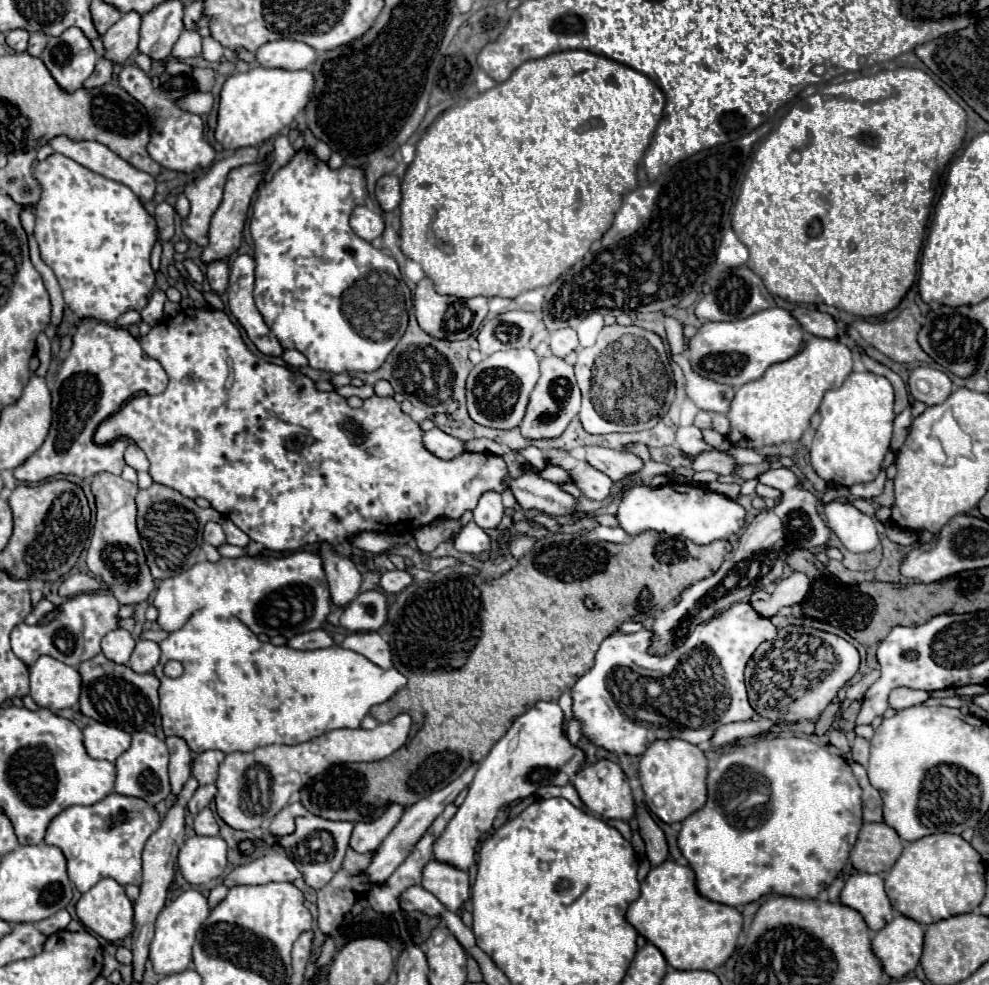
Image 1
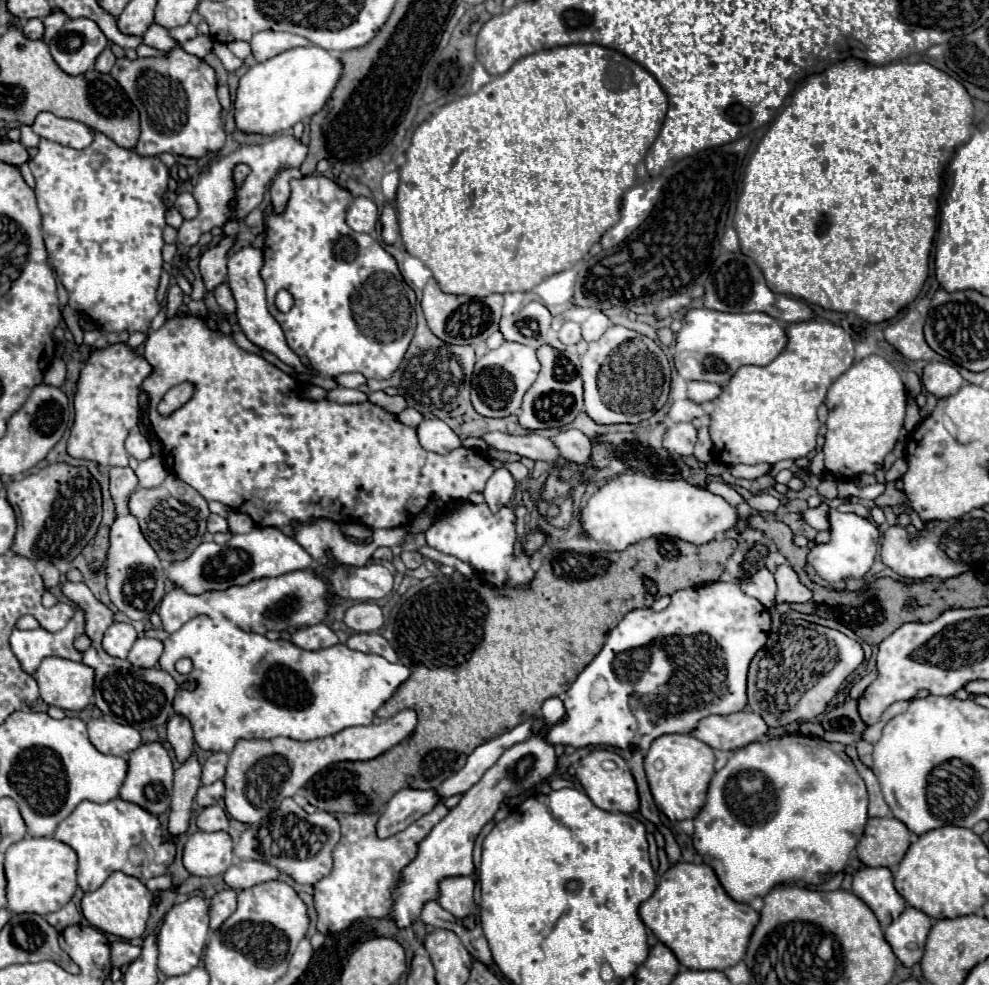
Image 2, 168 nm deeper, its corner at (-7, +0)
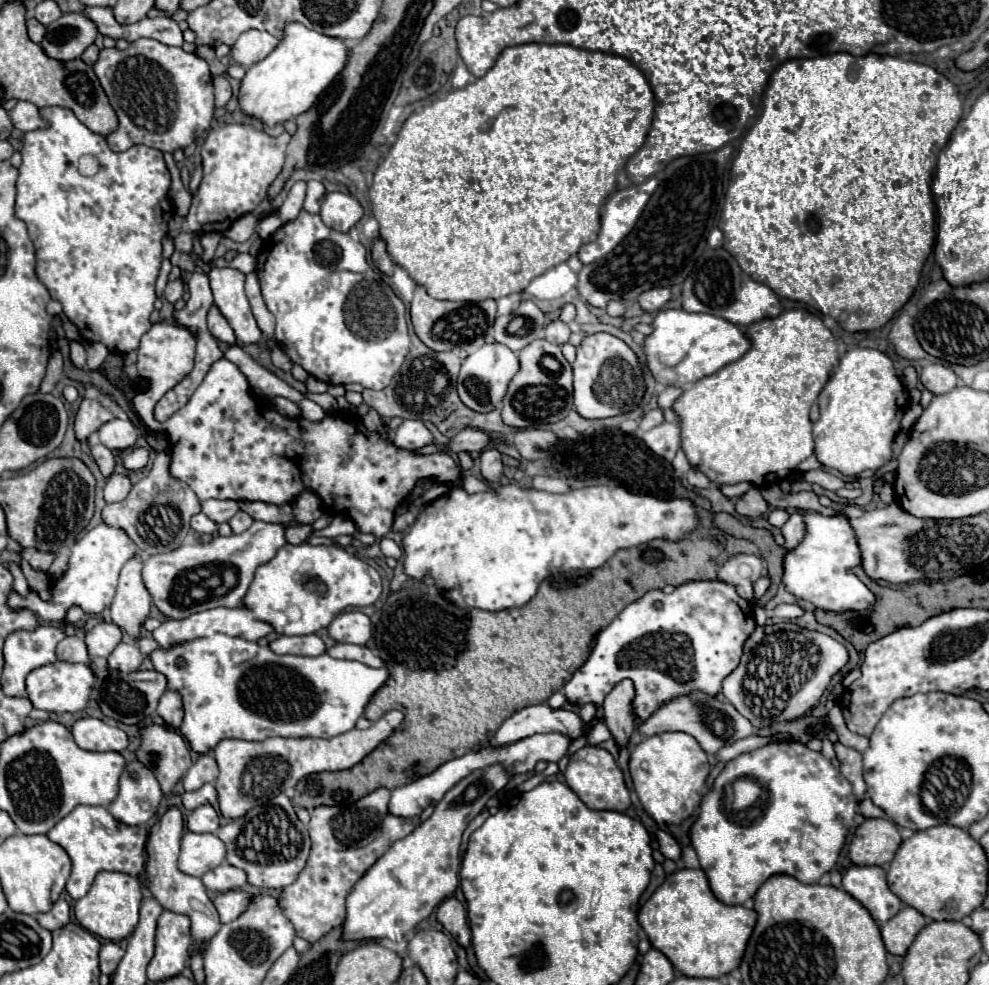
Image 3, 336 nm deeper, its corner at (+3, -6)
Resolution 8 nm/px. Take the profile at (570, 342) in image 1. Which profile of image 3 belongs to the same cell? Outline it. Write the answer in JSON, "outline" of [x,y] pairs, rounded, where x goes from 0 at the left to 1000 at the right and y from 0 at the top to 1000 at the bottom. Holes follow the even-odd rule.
{"outline":[[[560,325],[552,331],[552,341],[550,343],[554,347],[560,347],[560,349],[572,349],[574,343],[576,343],[576,333],[568,325]]]}

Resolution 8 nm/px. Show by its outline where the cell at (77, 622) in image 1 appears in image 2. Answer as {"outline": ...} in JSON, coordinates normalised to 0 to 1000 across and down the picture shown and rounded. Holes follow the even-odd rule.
{"outline":[[[79,617],[67,638],[59,642],[47,642],[44,638],[36,640],[14,640],[10,646],[10,656],[20,670],[22,678],[28,684],[34,684],[47,666],[61,666],[69,670],[83,670],[83,662],[75,656],[75,650],[87,642],[85,619]]]}

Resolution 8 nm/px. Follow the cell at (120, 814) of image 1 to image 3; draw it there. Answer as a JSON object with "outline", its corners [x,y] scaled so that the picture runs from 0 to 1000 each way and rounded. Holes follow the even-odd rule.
{"outline":[[[77,818],[69,828],[65,828],[51,845],[49,851],[61,857],[73,871],[73,887],[67,895],[69,908],[79,914],[83,912],[99,885],[125,885],[140,889],[146,883],[146,861],[150,845],[146,839],[125,839],[103,818]]]}

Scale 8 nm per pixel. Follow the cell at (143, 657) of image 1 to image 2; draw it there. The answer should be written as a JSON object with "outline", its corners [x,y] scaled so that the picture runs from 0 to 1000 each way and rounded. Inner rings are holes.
{"outline":[[[140,648],[129,664],[129,670],[140,678],[156,678],[164,666],[164,660],[166,660],[166,654],[162,650]]]}

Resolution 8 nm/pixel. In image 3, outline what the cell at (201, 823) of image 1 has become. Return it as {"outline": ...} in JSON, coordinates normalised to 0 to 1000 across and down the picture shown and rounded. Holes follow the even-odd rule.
{"outline":[[[202,818],[192,824],[188,830],[188,839],[194,845],[218,845],[220,843],[220,826],[214,818]]]}

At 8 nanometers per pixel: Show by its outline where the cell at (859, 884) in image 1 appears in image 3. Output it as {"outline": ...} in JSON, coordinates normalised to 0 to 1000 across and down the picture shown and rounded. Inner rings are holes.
{"outline":[[[859,879],[851,891],[851,902],[863,910],[888,938],[894,938],[912,922],[912,914],[900,906],[896,885],[890,879]]]}

